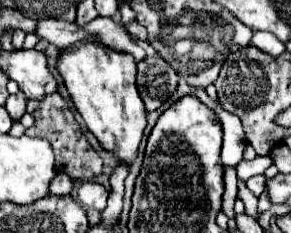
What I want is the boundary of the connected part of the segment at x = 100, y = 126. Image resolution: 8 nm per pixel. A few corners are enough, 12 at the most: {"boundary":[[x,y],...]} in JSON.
{"boundary":[[98,42],[58,70],[88,130],[136,160],[146,108],[130,54]]}

